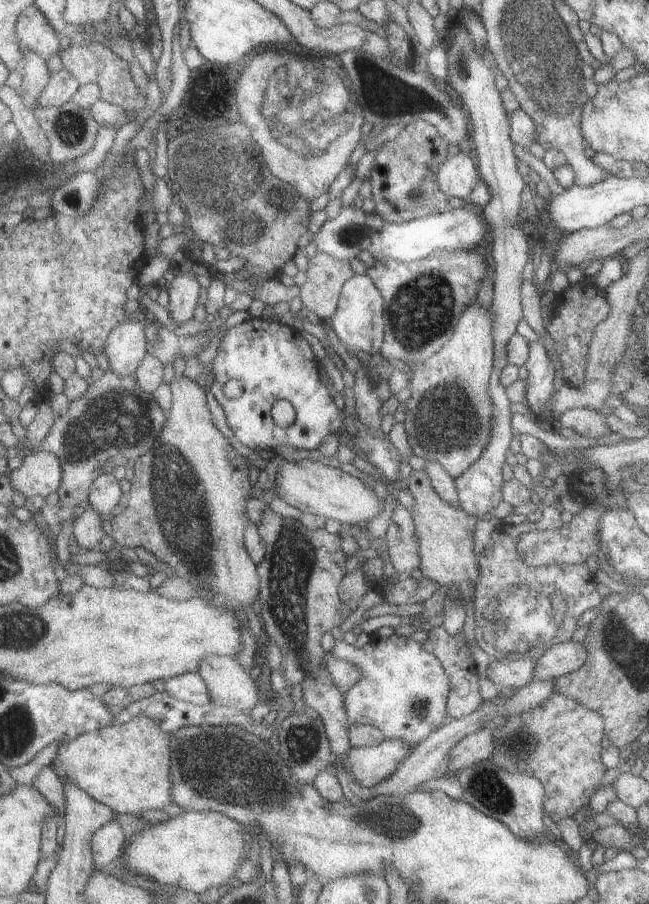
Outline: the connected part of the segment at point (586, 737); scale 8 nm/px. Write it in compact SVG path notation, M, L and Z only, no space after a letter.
M554 692L546 699L542 704L537 707L531 708L529 711L521 712L520 714L515 714L509 716L507 721L499 727L493 730L493 751L492 760L500 764L500 768L507 770L511 773L524 773L536 777L542 784L545 790L545 800L543 810L546 811L552 818L554 823L557 823L560 819L573 817L577 810L581 807L586 807L589 804L589 798L601 787L601 782L606 778L606 770L608 769L601 761L600 754L603 747L601 746L602 736L604 736L604 723L603 718L600 716L599 712L594 712L589 708L586 708L583 704L580 704L577 700L573 698L568 698L563 694Z

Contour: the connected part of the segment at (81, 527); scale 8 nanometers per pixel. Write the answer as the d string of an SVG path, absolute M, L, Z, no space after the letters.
M88 508L74 521L73 535L82 551L97 550L106 534L103 516L94 508Z

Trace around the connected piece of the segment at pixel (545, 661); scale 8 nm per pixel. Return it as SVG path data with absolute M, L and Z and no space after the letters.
M572 640L558 643L537 658L533 678L539 681L556 680L559 676L578 670L587 659L584 645Z

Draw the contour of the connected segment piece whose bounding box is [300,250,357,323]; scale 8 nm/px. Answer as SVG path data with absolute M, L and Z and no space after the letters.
M318 250L315 256L309 259L307 282L302 286L301 298L304 306L312 312L316 312L322 321L329 322L336 314L346 283L357 274L349 260L342 260L332 254Z

